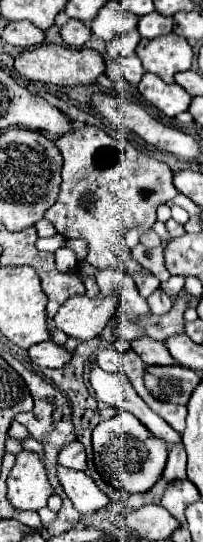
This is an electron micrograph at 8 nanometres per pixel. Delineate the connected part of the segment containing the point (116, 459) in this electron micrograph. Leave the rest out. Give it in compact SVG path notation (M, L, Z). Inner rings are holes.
M118 410L118 414L110 420L104 420L96 426L96 430L92 432L92 442L96 470L102 474L106 482L120 480L128 492L148 492L156 484L166 466L166 442L150 434L150 430L146 430L146 426L138 418L122 410Z

